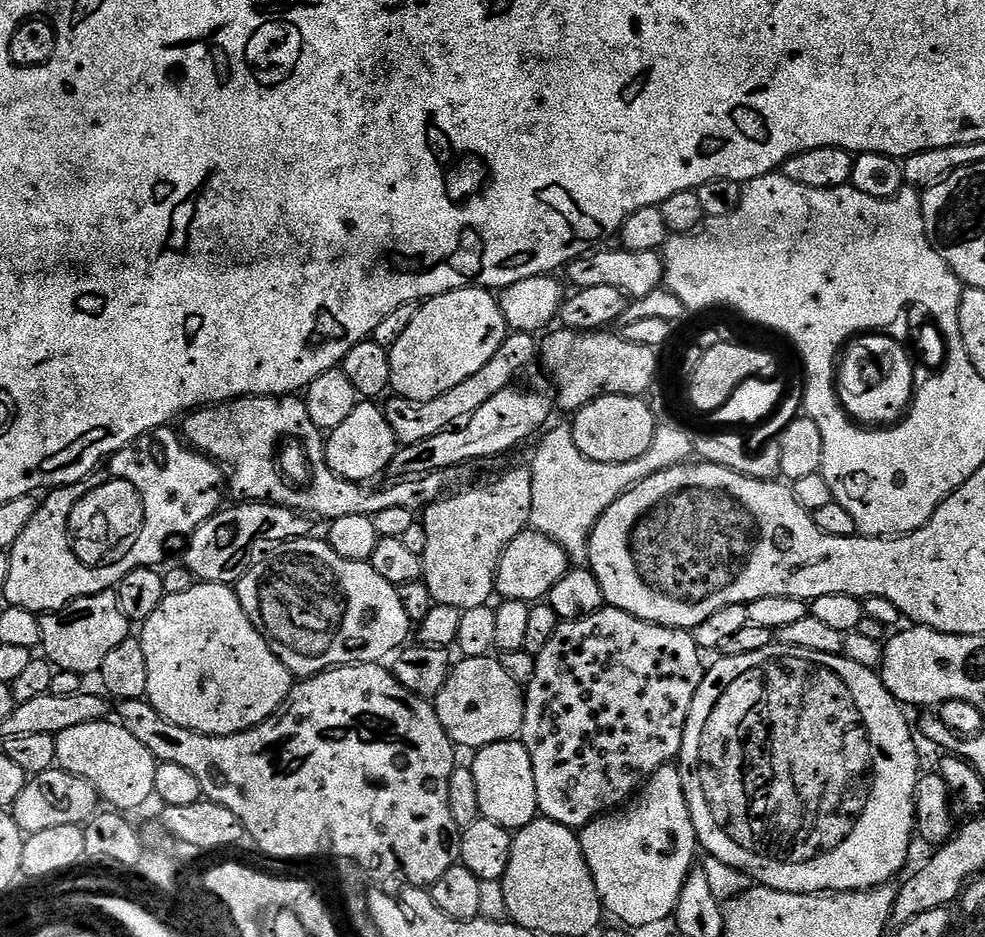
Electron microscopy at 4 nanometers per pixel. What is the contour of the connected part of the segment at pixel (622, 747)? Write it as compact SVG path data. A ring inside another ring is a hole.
M604 606L595 612L581 615L579 618L565 619L563 622L557 623L550 640L542 646L540 652L535 653L536 665L532 680L526 685L524 692L524 717L519 734L519 739L526 746L526 750L530 754L530 762L534 766L536 807L543 819L553 820L567 828L579 830L585 824L595 820L597 816L603 816L619 809L657 768L675 761L679 757L684 737L684 723L692 705L692 698L700 685L702 675L700 656L702 656L702 650L696 645L695 635L691 631L652 624L648 620L631 616L611 606Z

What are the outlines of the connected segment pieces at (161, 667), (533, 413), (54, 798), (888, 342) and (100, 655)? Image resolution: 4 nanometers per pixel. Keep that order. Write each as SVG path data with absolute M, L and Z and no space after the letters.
M203 582L193 585L185 592L165 595L158 610L143 621L144 633L139 633L138 639L142 650L146 650L146 699L162 718L174 722L174 726L211 736L245 732L277 712L292 689L294 677L252 625L246 610L242 610L235 587Z
M519 386L498 390L498 394L482 402L482 406L478 406L478 410L474 410L474 414L470 414L466 419L450 428L443 428L433 436L403 445L397 451L396 457L389 462L387 475L399 478L425 476L427 472L443 473L444 468L464 464L467 460L488 460L491 456L500 456L523 440L530 439L532 435L535 437L553 419L552 408L554 409L554 400L549 393L547 396L544 392Z
M57 766L48 772L31 777L28 784L18 794L10 815L16 820L21 832L31 834L41 832L50 826L81 826L87 824L98 812L98 797L94 786L86 782L86 778L78 778Z
M878 332L878 336L848 336L848 338L842 338L842 340L836 344L834 354L832 354L832 358L830 358L830 392L832 392L832 398L834 398L836 408L840 410L840 414L844 416L844 420L846 420L852 428L856 428L856 430L860 430L860 432L894 432L894 430L898 430L896 424L906 422L906 416L904 416L904 412L902 412L902 404L904 404L904 400L906 400L908 390L910 390L910 388L924 388L930 380L934 380L934 378L938 378L940 374L944 374L946 364L930 364L930 362L926 360L922 348L920 348L920 340L914 340L914 334L916 334L916 332Z
M115 591L94 594L70 602L60 612L50 612L39 617L43 655L53 669L73 672L82 678L99 673L106 654L124 640L129 639L130 622L122 614Z

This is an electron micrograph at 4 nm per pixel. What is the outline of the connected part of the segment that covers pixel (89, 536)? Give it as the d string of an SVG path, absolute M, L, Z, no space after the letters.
M116 477L96 485L75 504L68 519L68 541L72 552L84 565L99 567L108 554L113 555L131 541L144 521L144 503L134 484Z

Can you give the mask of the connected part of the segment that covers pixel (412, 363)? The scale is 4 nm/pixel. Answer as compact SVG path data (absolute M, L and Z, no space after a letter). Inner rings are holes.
M459 288L441 296L433 296L419 305L406 330L394 342L388 353L390 358L391 391L397 396L405 396L414 402L430 402L430 398L438 398L446 394L446 390L454 390L458 382L466 382L470 374L478 374L494 354L502 346L502 342L510 335L506 318L500 309L499 299L486 288Z

